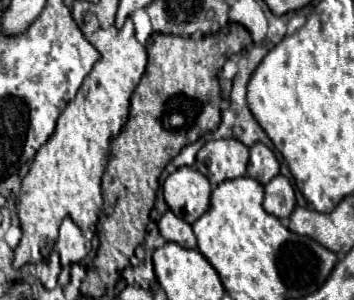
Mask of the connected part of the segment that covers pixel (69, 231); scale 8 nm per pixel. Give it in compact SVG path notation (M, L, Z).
M66 218L60 226L60 236L56 240L56 248L60 254L62 266L72 266L90 252L90 242L84 238L80 228L70 218Z

